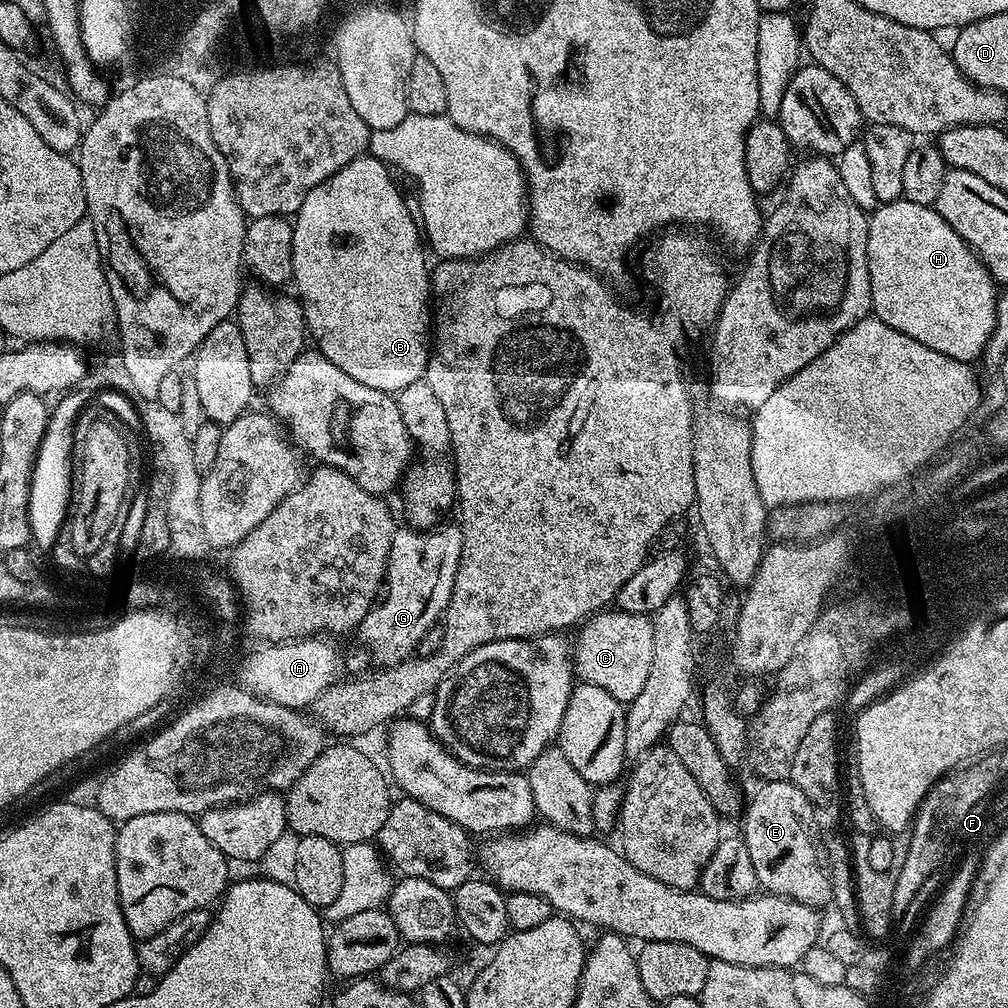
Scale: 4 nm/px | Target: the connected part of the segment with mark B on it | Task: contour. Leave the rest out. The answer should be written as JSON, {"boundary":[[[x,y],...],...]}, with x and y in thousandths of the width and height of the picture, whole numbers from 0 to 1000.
{"boundary":[[[362,153],[304,192],[290,224],[289,281],[294,282],[292,290],[302,306],[305,328],[313,336],[317,352],[331,359],[335,367],[343,367],[351,379],[395,391],[407,379],[421,376],[431,313],[427,309],[427,262],[421,259],[419,230],[385,167],[382,160]]]}

